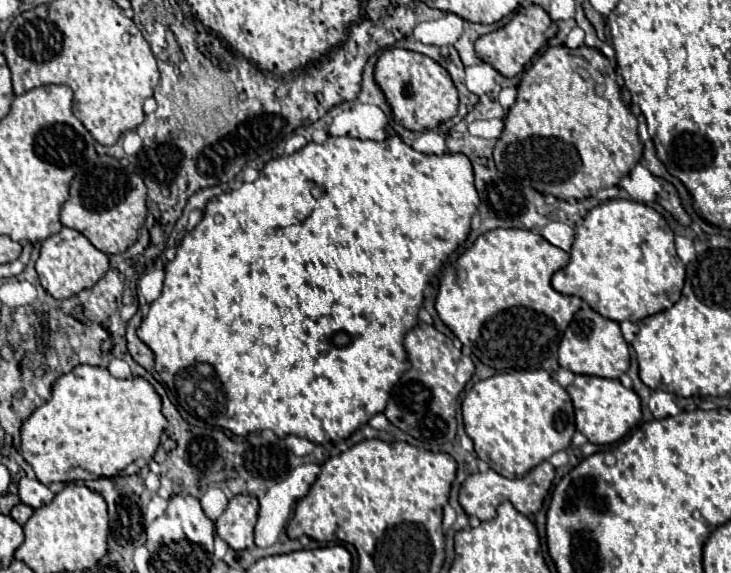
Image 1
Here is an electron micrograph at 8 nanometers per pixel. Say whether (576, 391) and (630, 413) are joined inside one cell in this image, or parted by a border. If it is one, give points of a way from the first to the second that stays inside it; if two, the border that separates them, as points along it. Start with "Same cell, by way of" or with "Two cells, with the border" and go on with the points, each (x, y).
Same cell, by way of (579, 403), (611, 411)

